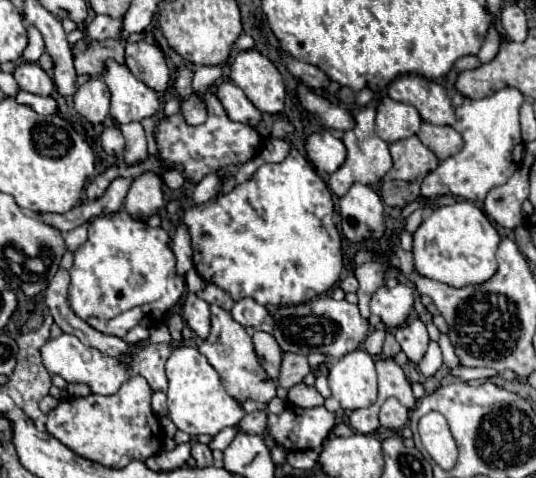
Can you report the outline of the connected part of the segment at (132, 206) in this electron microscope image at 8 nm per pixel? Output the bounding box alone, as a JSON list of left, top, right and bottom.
[124,172,164,220]

